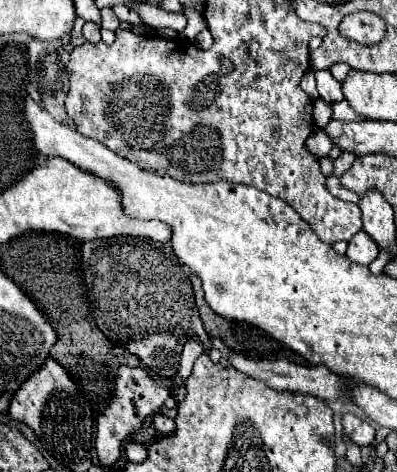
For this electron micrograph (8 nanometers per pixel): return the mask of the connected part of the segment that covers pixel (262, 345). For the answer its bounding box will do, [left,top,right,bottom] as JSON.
[191,275,299,363]

